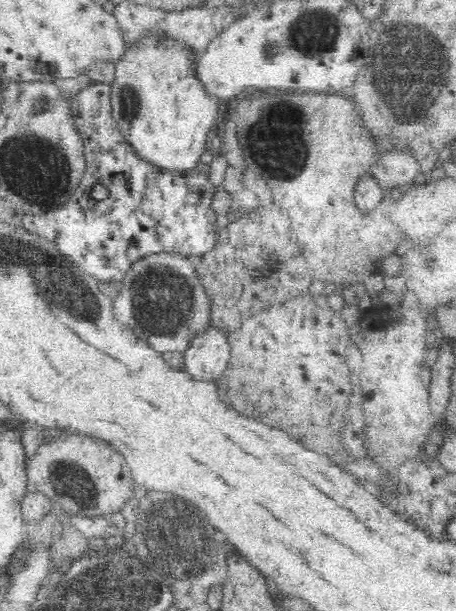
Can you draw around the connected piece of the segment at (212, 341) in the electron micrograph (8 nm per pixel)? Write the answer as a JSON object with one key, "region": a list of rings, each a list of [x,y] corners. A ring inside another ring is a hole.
{"region":[[[209,326],[203,331],[189,341],[189,347],[176,359],[177,365],[185,365],[185,371],[195,379],[220,382],[230,360],[230,346],[223,330]]]}

